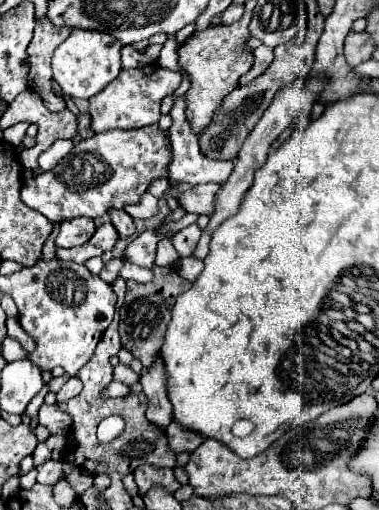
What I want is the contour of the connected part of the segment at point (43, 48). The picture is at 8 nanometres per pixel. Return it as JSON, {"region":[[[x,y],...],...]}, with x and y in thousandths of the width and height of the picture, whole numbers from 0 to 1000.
{"region":[[[95,37],[95,53],[90,53],[90,73],[74,88],[74,171],[100,182],[116,198],[121,210],[132,210],[137,218],[164,218],[174,210],[174,198],[164,186],[148,186],[137,175],[137,135],[132,135],[132,112],[137,100],[148,96],[153,84],[164,84],[190,57],[179,53],[142,53],[132,49],[132,41],[116,37]]]}

